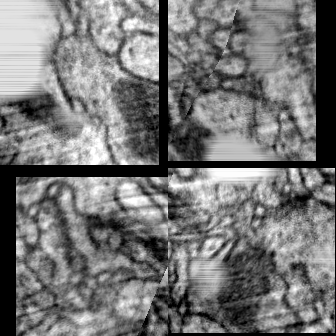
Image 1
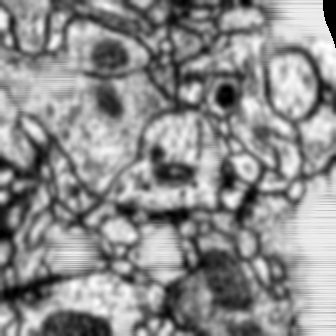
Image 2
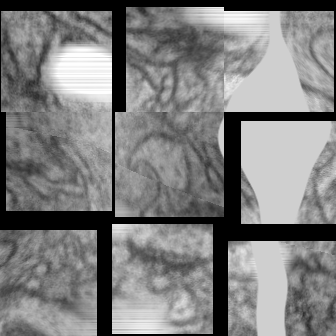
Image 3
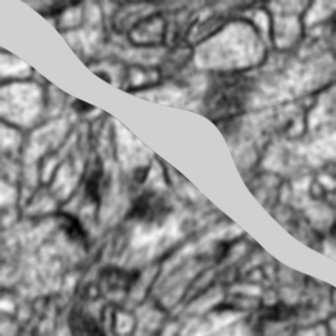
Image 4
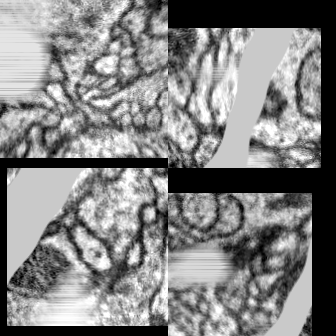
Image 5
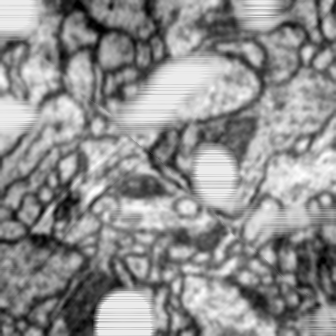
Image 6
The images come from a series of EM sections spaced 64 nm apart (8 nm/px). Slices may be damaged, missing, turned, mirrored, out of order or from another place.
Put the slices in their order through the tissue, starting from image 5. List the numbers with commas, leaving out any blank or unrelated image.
5, 3, 2, 4, 6, 1

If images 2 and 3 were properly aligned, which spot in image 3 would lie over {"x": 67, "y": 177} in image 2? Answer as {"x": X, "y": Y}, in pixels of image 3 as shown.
{"x": 99, "y": 193}

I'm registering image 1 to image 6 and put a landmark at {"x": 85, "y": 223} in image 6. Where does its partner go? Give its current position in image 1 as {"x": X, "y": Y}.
{"x": 263, "y": 191}

